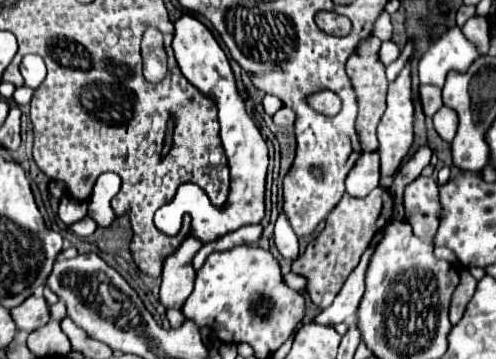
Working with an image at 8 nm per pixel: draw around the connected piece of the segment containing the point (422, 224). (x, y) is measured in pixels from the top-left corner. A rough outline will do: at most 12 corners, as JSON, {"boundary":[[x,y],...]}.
{"boundary":[[431,176],[405,188],[405,220],[431,242],[439,226],[439,188]]}

